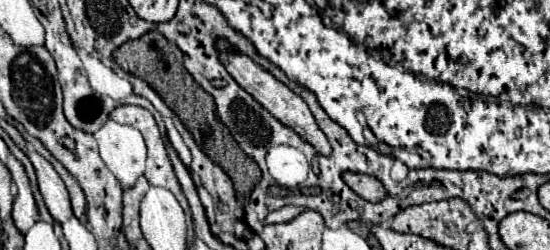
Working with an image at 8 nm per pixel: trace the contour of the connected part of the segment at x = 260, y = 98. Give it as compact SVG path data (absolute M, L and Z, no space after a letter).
M219 41L219 43L217 43L217 49L221 49L221 61L225 61L225 67L229 69L231 77L233 77L249 95L253 95L257 103L261 103L277 121L281 121L283 125L287 125L289 129L293 129L295 133L299 133L309 145L315 147L317 153L321 153L321 155L329 155L329 153L331 153L331 145L329 145L325 133L319 129L319 125L317 125L317 121L313 119L309 107L305 105L305 101L303 101L299 95L295 95L291 89L287 89L281 81L277 81L271 73L267 73L265 69L261 69L257 63L249 61L249 57L241 57L241 55L237 55L237 53L233 53L233 51L227 51L227 49L225 49L225 41Z

